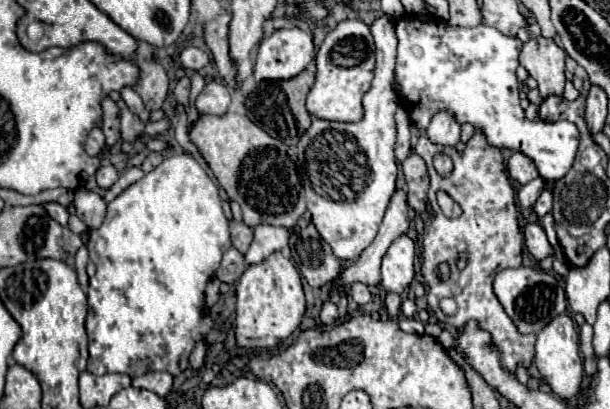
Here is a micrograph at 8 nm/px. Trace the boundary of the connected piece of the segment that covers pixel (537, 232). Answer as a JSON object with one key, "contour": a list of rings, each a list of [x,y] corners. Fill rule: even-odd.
{"contour":[[[528,224],[524,228],[524,238],[526,238],[526,248],[528,252],[536,258],[536,260],[544,260],[544,258],[554,258],[554,248],[550,246],[546,232],[542,230],[540,224]]]}

